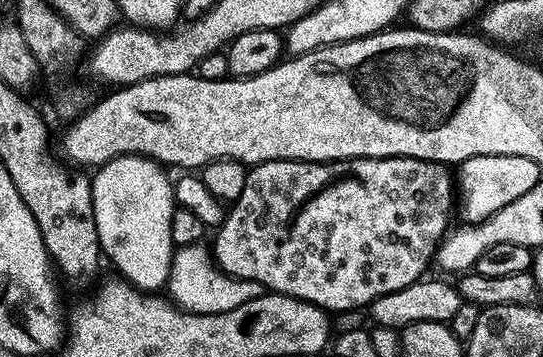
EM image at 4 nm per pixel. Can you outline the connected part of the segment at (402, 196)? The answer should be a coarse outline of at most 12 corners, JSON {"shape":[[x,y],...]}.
{"shape":[[444,162],[248,167],[222,273],[330,312],[422,281]]}

